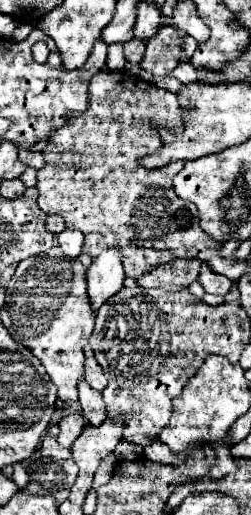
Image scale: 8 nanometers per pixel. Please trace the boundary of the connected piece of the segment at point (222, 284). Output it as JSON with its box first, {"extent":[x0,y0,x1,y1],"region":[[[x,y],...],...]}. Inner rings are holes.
{"extent":[198,263,234,295],"region":[[[202,263],[198,281],[204,285],[206,293],[214,293],[214,295],[226,295],[230,291],[230,287],[234,285],[234,281],[230,281],[228,277],[224,277],[224,275],[214,273],[212,269],[208,269],[206,263]]]}

